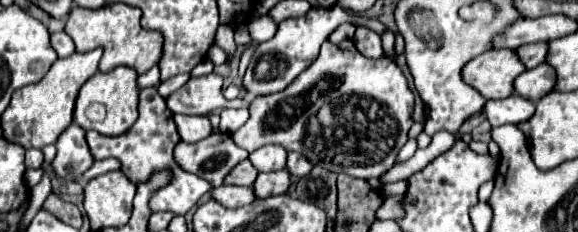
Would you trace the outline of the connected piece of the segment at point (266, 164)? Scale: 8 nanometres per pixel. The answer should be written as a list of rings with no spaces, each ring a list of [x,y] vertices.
[[[266,145],[254,153],[250,153],[250,161],[254,163],[254,167],[258,171],[278,171],[278,169],[284,169],[286,167],[286,149],[280,147],[280,145]]]

